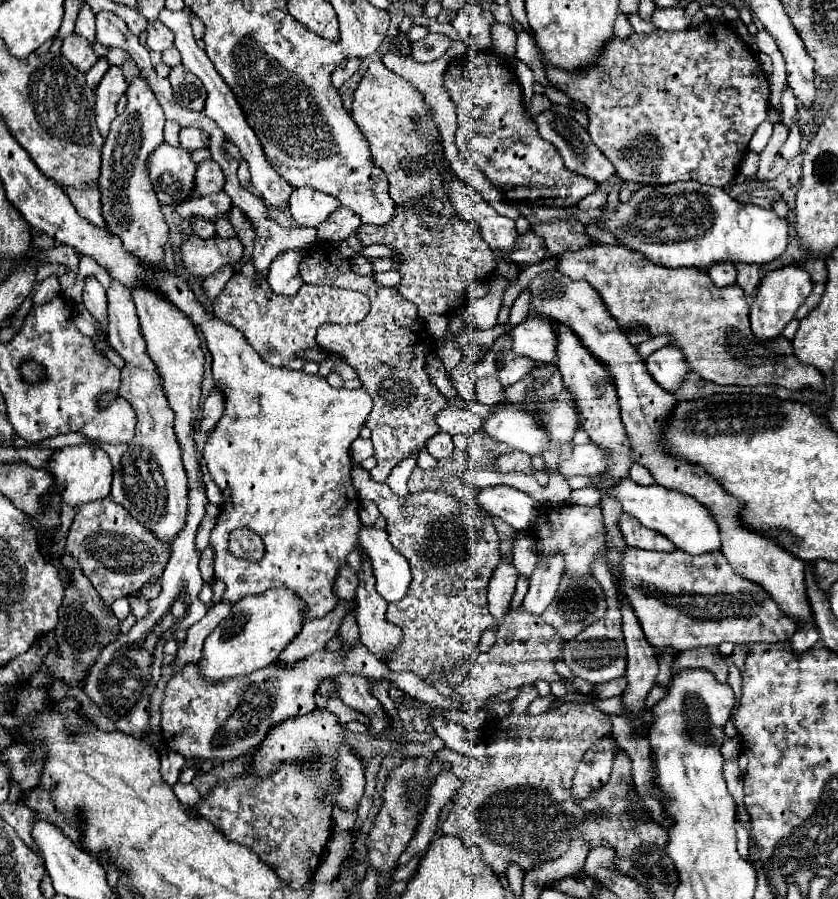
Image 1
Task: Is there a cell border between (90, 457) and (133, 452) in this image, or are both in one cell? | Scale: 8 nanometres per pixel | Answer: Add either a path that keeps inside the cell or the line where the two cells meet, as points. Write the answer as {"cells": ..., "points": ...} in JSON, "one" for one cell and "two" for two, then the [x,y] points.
{"cells":"two","points":[[98,446],[105,450],[105,452],[109,455],[113,467],[112,490],[110,493],[110,497]]}

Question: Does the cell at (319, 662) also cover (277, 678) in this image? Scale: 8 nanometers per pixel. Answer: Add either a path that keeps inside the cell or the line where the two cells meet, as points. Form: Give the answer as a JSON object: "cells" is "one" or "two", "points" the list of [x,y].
{"cells":"one","points":[[299,679]]}

